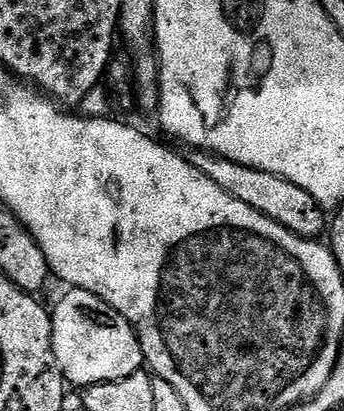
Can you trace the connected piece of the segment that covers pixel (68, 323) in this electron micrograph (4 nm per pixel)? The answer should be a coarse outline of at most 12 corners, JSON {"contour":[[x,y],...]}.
{"contour":[[86,290],[50,315],[69,385],[145,367],[128,319]]}

